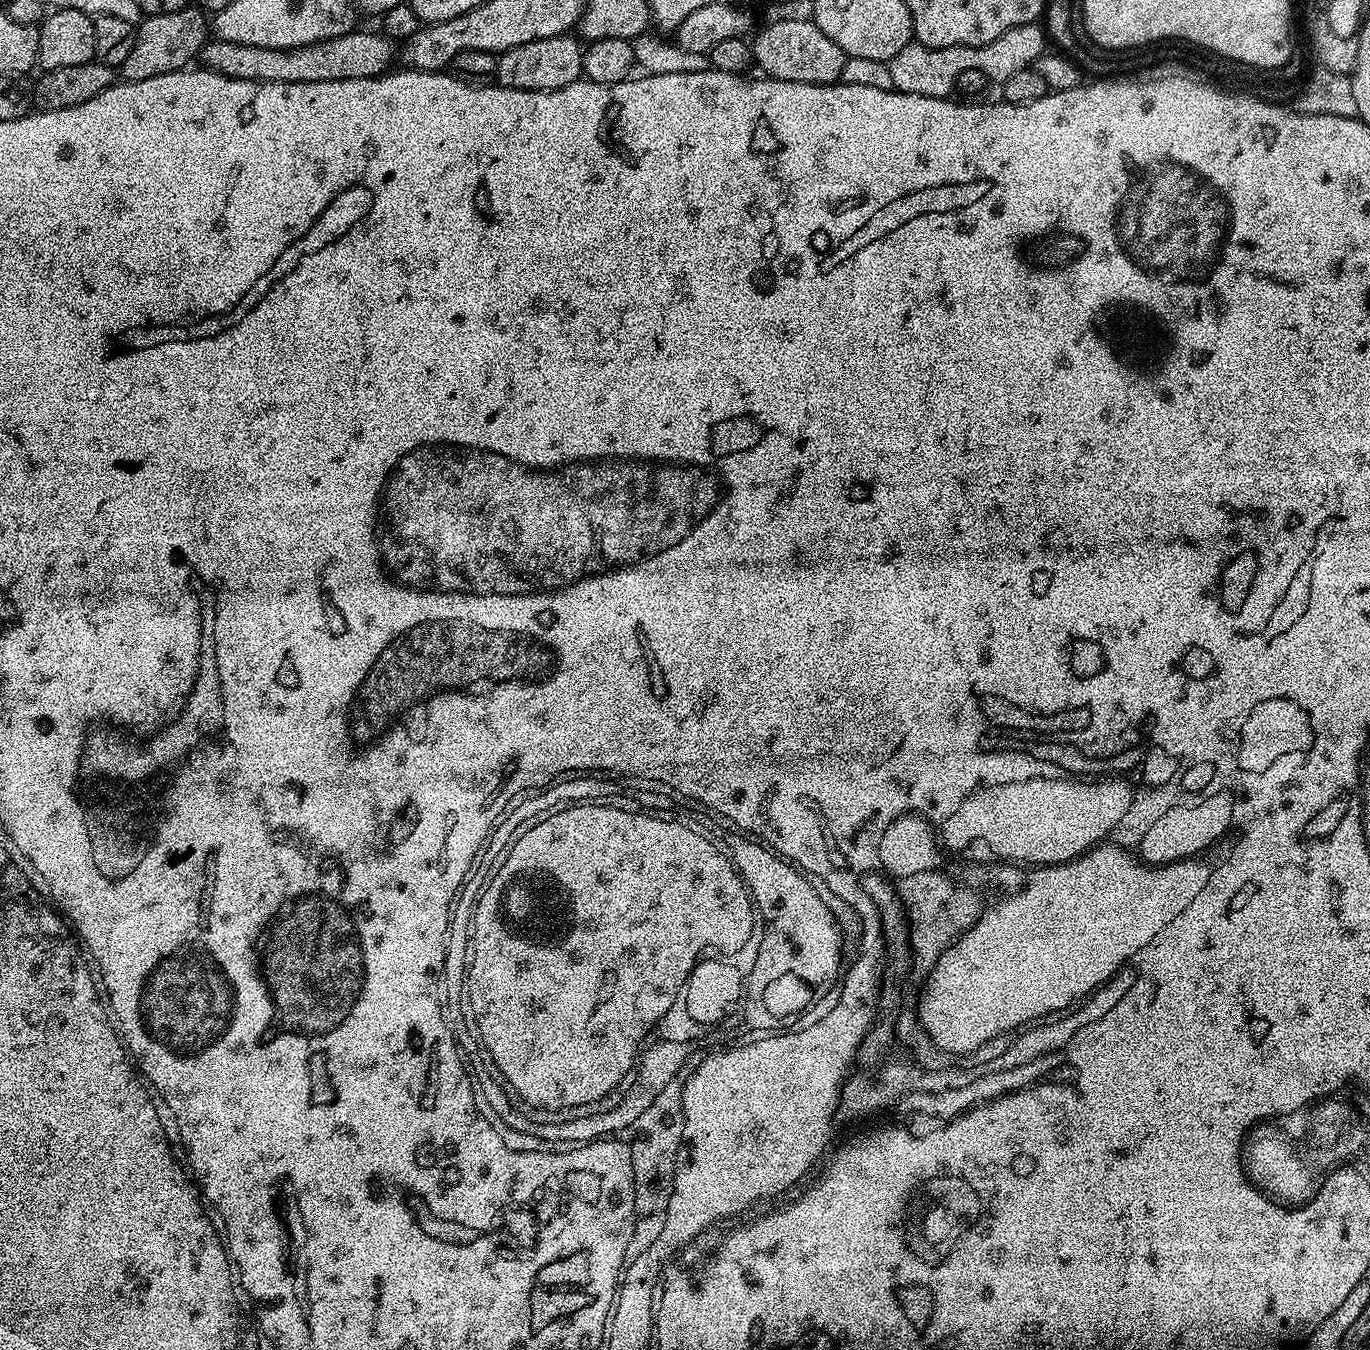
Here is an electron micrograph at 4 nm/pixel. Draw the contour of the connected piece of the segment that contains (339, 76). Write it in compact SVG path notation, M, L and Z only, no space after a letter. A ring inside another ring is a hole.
M353 30L338 38L330 38L317 44L291 48L290 50L270 50L266 46L242 46L234 42L212 38L201 48L199 59L202 61L203 67L223 76L239 80L258 80L265 84L273 84L274 82L342 82L354 78L374 78L385 75L393 67L392 56L394 60L398 52L397 45L379 31L376 31L377 33L360 31Z

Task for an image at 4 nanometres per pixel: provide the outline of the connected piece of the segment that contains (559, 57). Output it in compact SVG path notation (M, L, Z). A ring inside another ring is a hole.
M565 34L526 42L522 46L514 46L510 50L499 53L495 83L501 88L517 88L527 92L549 92L558 90L562 86L570 86L583 76L584 48L575 35Z

